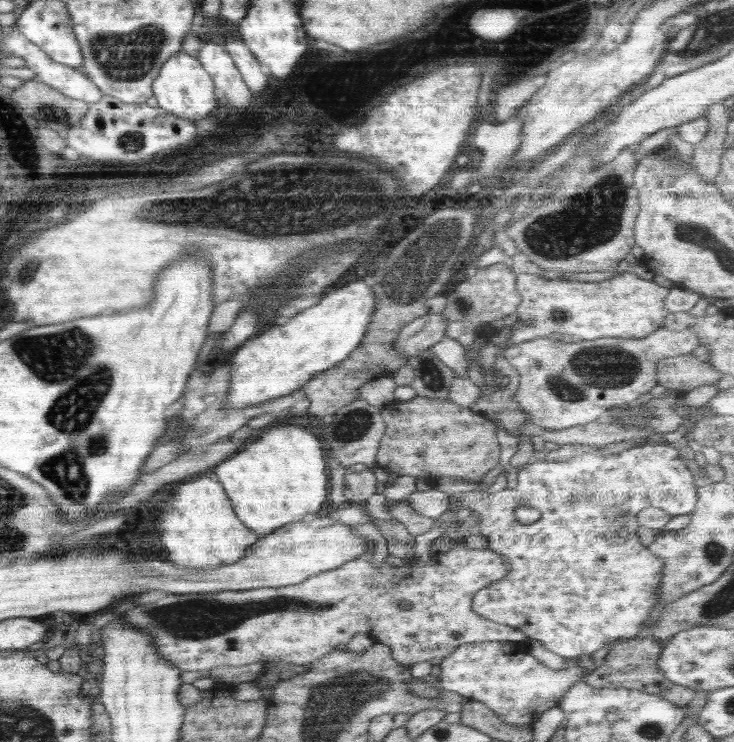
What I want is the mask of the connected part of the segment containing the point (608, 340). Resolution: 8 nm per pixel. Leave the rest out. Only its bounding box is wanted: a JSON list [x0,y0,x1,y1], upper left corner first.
[504,327,699,431]

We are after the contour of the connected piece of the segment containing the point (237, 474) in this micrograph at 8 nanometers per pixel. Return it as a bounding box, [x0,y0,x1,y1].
[214,419,328,537]

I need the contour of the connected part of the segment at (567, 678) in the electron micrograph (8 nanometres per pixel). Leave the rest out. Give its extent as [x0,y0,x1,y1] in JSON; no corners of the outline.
[439,642,588,726]

